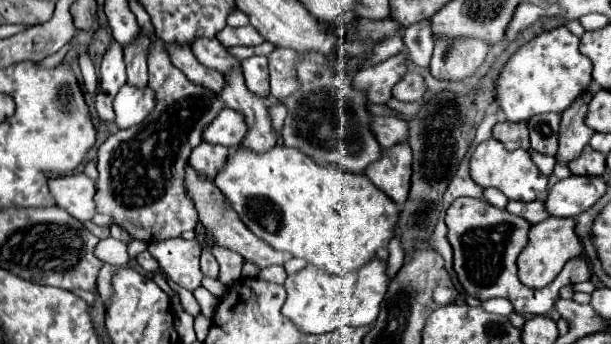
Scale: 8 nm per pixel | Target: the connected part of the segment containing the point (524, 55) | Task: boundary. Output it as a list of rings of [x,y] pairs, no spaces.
[[[562,25],[538,35],[516,51],[516,55],[504,67],[496,91],[500,109],[506,113],[508,121],[518,123],[540,113],[562,113],[586,91],[590,91],[592,63],[588,57],[580,55],[578,43],[580,39]]]

